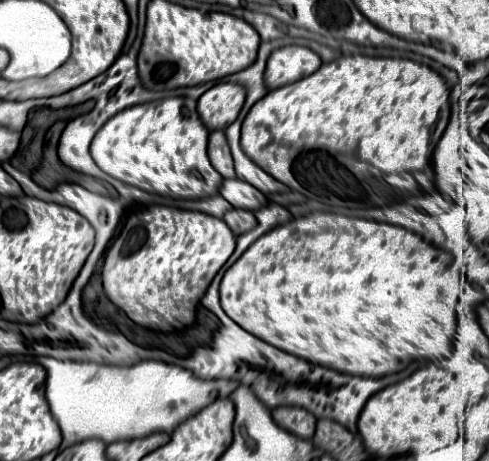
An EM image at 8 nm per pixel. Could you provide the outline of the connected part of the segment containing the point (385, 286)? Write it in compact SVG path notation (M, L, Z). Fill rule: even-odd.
M312 212L258 238L226 270L220 282L220 304L238 326L284 352L344 374L386 376L404 370L416 358L426 358L432 344L432 354L450 350L460 282L462 272L454 266L454 254L434 248L406 228L334 212Z

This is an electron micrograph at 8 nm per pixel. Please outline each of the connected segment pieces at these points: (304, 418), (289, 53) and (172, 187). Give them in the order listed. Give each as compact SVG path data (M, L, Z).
M280 406L272 410L272 418L278 422L278 426L290 430L292 434L298 434L300 438L310 440L314 436L316 418L308 410L302 410L298 406Z
M284 46L270 54L266 64L264 82L270 90L284 84L292 84L304 76L310 76L320 68L322 60L316 52L304 46Z
M170 96L118 112L94 136L90 154L106 174L126 184L170 198L198 200L218 194L222 186L222 176L208 160L206 142L208 130L198 118L196 100Z

